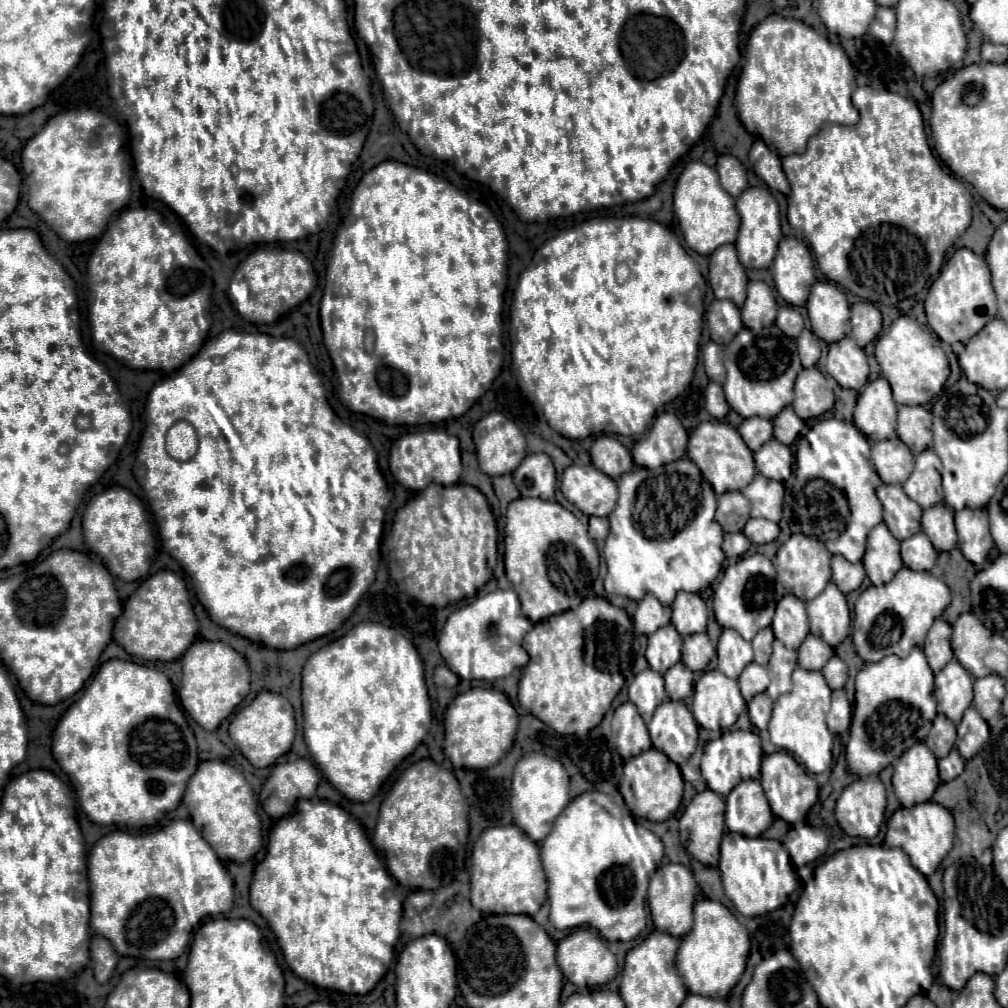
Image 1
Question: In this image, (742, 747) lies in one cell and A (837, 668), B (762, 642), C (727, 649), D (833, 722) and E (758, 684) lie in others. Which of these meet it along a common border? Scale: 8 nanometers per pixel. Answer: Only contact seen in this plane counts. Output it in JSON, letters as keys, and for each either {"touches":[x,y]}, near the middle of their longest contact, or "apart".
{"A":"apart","B":"apart","C":"apart","D":"apart","E":"apart"}

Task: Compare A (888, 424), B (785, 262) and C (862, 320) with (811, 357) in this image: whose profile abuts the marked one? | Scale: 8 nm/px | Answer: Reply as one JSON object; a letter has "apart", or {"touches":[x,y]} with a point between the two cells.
{"A":"apart","B":"apart","C":"apart"}

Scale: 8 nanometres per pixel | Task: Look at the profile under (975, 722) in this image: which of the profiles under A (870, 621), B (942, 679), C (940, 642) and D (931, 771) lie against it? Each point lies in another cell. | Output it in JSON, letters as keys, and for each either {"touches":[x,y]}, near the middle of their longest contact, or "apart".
{"A":"apart","B":{"touches":[963,714]},"C":"apart","D":"apart"}

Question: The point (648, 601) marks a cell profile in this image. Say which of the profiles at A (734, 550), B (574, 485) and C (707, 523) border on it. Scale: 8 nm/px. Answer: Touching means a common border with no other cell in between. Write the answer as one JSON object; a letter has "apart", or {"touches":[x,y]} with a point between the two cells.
{"A":"apart","B":"apart","C":{"touches":[656,598]}}

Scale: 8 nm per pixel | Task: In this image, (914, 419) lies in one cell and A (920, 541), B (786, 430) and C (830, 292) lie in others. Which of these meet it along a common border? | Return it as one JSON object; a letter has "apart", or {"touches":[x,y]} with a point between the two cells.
{"A":"apart","B":"apart","C":"apart"}

